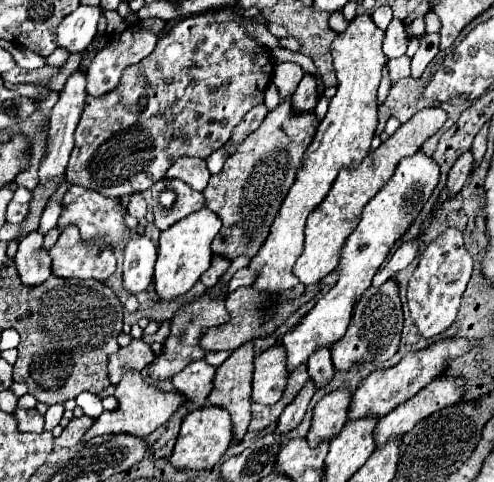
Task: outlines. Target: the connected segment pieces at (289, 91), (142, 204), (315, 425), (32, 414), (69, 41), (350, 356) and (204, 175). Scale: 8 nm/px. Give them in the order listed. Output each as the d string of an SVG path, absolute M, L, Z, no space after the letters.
M280 62L280 64L276 64L272 82L276 84L276 88L280 92L280 102L284 102L286 98L290 98L294 94L294 90L298 88L300 78L304 74L306 72L298 64L294 64L294 62Z
M132 194L130 202L128 202L128 212L138 220L144 218L146 216L146 200L140 194Z
M340 388L336 392L326 394L314 408L312 426L308 430L308 444L314 448L324 440L332 440L340 434L342 426L348 420L348 406L350 406L352 394L346 388Z
M20 408L14 414L18 418L20 432L42 432L44 430L44 416L36 408Z
M78 6L56 28L58 48L68 50L70 54L84 52L88 48L88 44L96 36L96 24L98 24L100 14L102 14L100 8L94 8L94 6Z
M388 280L380 288L370 286L354 308L346 336L340 342L336 342L334 348L330 348L334 368L338 372L348 372L354 366L364 364L364 362L390 360L398 352L402 324L404 324L404 316L402 316L402 304L398 296L398 284L394 280Z
M178 158L178 162L174 162L170 166L170 170L166 172L166 178L178 178L182 182L186 182L188 186L192 186L194 190L202 192L208 184L210 172L206 168L206 162L202 158Z

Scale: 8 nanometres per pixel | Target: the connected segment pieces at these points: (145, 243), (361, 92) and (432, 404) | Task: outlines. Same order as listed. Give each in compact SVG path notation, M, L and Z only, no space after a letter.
M132 234L124 248L124 288L132 294L144 292L154 276L158 250L146 234Z
M370 14L356 16L348 24L348 28L334 38L330 50L334 56L334 68L338 76L338 92L330 100L328 114L320 122L314 140L304 152L304 160L296 174L296 182L286 194L282 208L276 214L276 220L270 228L270 234L262 244L262 250L258 250L258 254L252 258L250 268L260 274L254 282L256 290L280 294L288 300L302 296L302 292L306 290L306 286L292 274L292 266L302 254L306 218L326 198L340 168L358 166L362 158L370 152L370 142L378 126L376 92L382 80L382 70L388 64L388 58L382 52L382 40L384 30L374 26Z
M438 376L428 386L422 388L416 396L412 396L408 402L386 414L378 420L374 428L374 442L376 446L384 446L390 438L402 440L404 434L408 434L422 418L428 418L430 414L456 404L464 394L464 380L462 378L450 378L450 376Z

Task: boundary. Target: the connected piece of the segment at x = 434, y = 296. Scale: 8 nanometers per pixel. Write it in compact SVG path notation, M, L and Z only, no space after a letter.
M448 228L428 244L428 248L420 254L418 266L408 282L408 292L406 292L408 308L420 336L434 338L454 324L470 274L472 274L472 256L466 252L464 238L458 228Z

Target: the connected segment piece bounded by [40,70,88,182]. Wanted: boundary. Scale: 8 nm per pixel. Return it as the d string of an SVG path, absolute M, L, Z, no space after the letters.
M76 70L64 90L60 92L60 100L58 104L54 106L52 110L52 116L50 116L50 128L48 128L48 144L46 144L46 154L40 162L40 182L46 182L46 180L58 180L64 176L66 172L66 166L68 166L68 158L70 158L70 152L74 148L74 130L78 126L78 120L80 120L80 114L82 114L82 106L84 106L84 100L86 100L88 92L86 92L86 72L84 70Z

